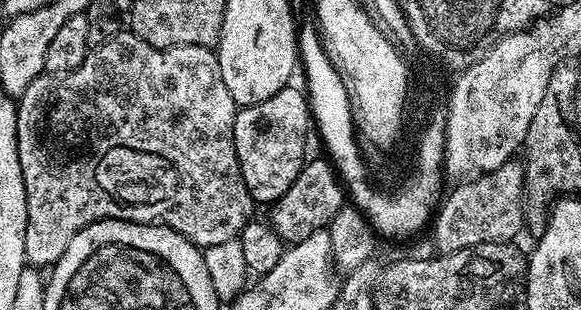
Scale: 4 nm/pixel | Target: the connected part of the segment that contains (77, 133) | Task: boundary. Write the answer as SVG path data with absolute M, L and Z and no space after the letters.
M130 32L114 34L107 42L98 43L88 53L83 63L68 74L40 74L17 100L17 156L23 169L25 200L27 201L27 227L25 228L25 256L32 267L54 267L59 257L69 248L69 240L89 224L102 218L120 218L126 222L150 222L173 228L184 234L194 246L206 248L238 238L243 225L252 217L253 203L245 188L233 140L233 124L237 107L225 80L221 80L219 56L206 46L171 46L168 50L157 48Z

